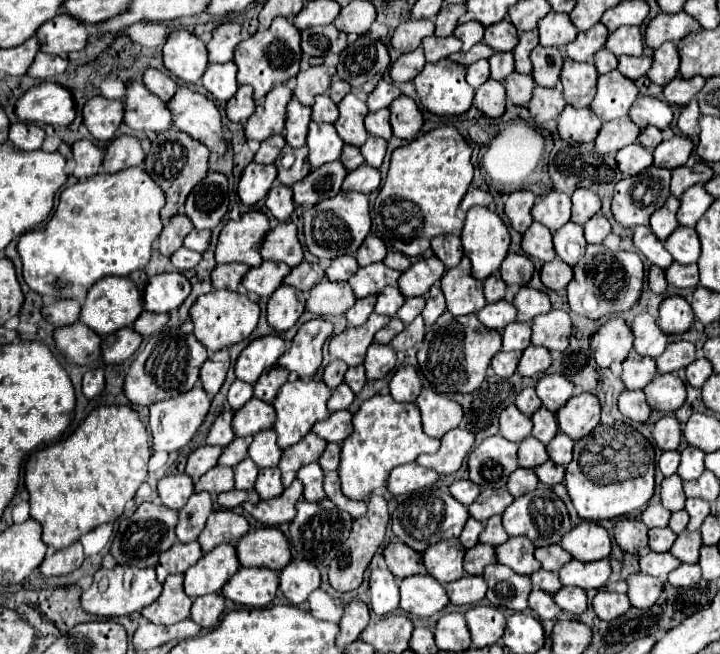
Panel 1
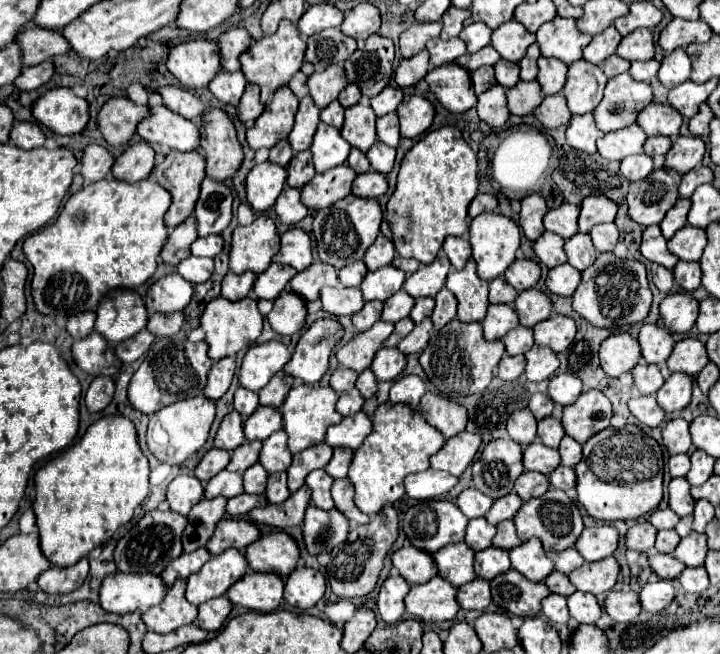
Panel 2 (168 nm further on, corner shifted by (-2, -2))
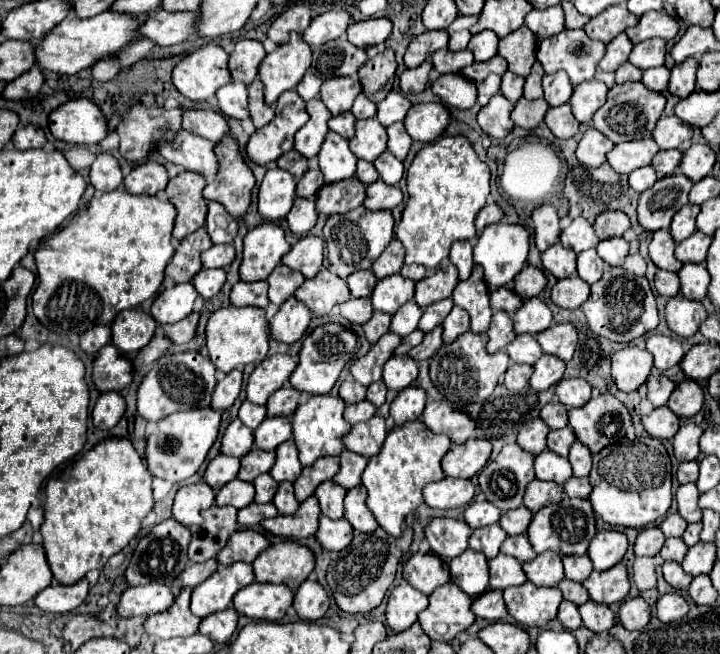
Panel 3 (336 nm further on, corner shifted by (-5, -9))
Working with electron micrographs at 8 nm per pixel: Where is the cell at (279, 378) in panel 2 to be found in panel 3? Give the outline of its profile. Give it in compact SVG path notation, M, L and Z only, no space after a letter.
M285 384L267 402L267 414L269 416L293 416L295 408L299 406L299 396L301 396L299 390Z

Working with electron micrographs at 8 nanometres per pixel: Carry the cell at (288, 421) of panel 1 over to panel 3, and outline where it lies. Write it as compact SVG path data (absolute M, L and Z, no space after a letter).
M311 396L293 414L293 440L299 448L299 460L303 466L311 466L317 458L339 456L343 452L343 436L351 430L351 424L343 418L345 402L339 396Z

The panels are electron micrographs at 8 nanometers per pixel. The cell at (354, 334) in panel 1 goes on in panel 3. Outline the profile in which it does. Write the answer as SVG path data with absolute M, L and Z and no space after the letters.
M385 334L379 338L377 344L371 346L371 350L355 360L351 364L351 374L353 378L363 384L363 386L369 386L377 380L381 380L381 372L383 372L383 364L393 356L393 350L401 344L401 336L395 336L395 334Z

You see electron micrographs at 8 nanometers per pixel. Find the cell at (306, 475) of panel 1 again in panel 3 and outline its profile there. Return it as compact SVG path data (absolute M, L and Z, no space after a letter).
M323 482L317 490L315 496L321 502L321 512L325 516L329 516L331 520L339 520L343 518L343 498L345 498L347 490L335 482Z

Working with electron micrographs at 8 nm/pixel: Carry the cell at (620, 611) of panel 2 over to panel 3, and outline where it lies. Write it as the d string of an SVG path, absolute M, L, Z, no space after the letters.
M641 596L629 598L621 604L619 620L627 630L641 630L645 628L651 619L651 608Z

